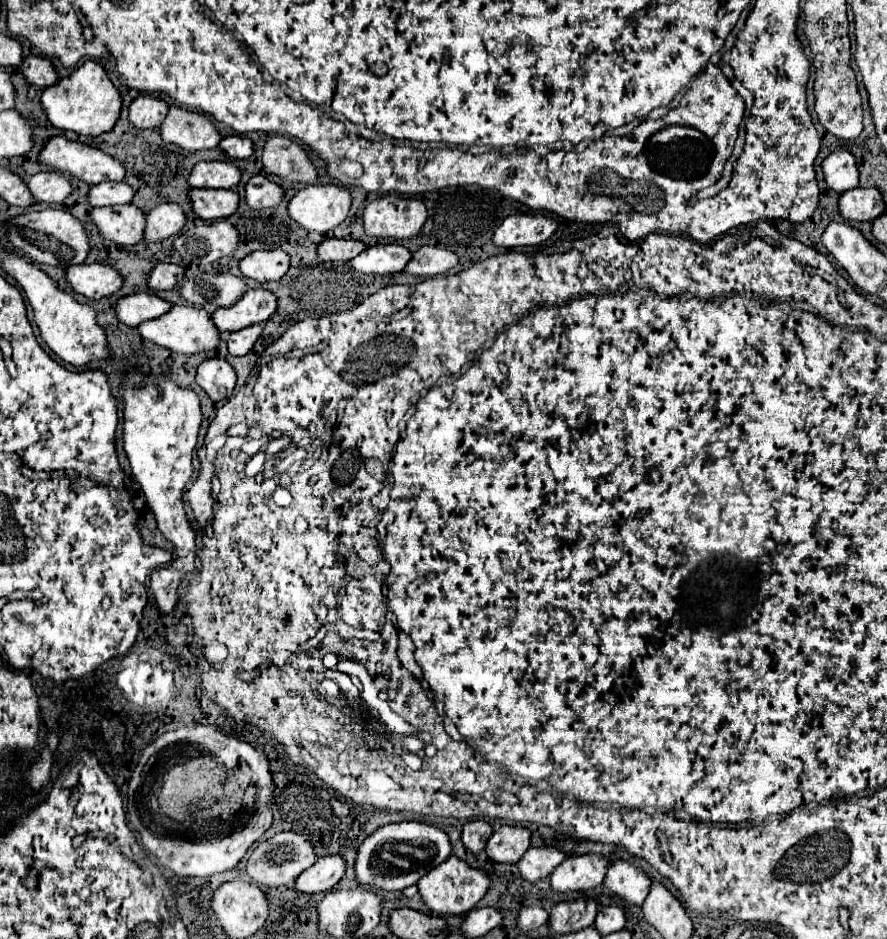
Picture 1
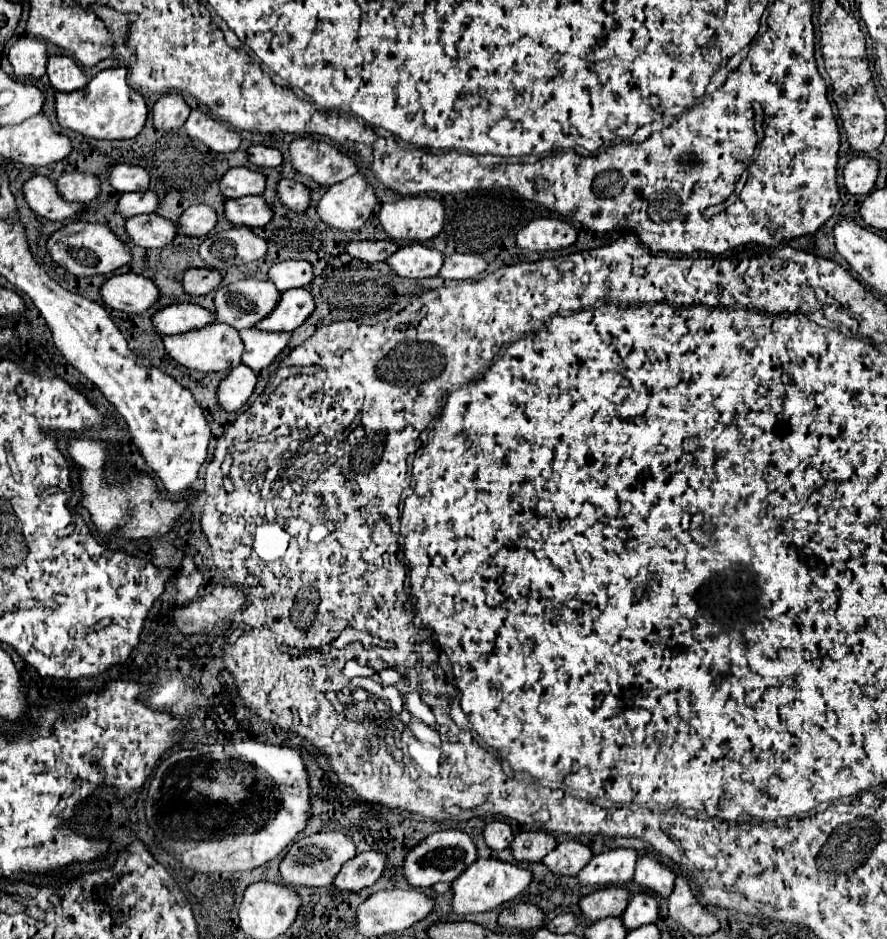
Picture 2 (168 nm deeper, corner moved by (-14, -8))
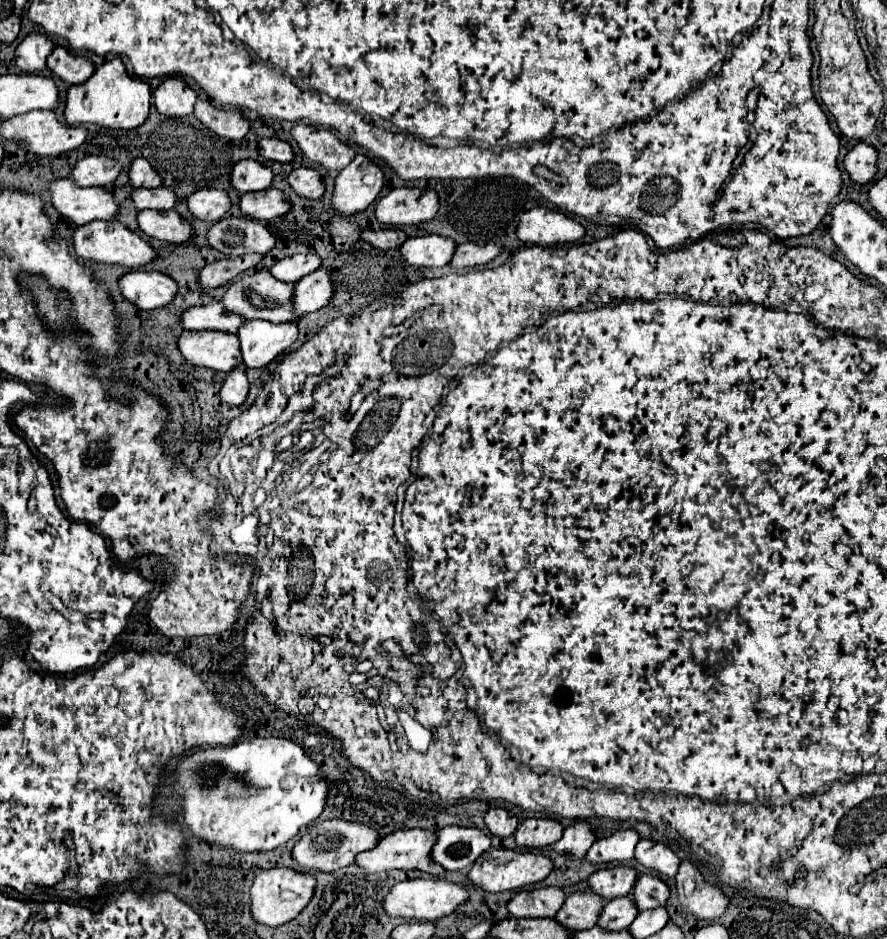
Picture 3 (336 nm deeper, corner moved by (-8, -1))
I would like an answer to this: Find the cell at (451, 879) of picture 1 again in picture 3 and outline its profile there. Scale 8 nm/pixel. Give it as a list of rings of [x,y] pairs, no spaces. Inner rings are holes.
[[[490,850],[484,854],[484,858],[480,858],[474,868],[470,870],[468,878],[472,880],[472,884],[480,886],[486,892],[504,892],[504,890],[518,890],[530,884],[536,884],[540,880],[544,880],[548,874],[552,872],[552,860],[548,856],[542,854],[534,854],[534,852],[516,852],[516,850]]]

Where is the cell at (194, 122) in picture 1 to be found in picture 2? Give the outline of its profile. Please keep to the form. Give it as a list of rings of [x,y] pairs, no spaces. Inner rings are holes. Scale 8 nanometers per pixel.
[[[194,109],[184,125],[186,133],[192,139],[200,139],[208,149],[216,153],[230,153],[236,151],[240,145],[238,133],[228,129],[228,125],[212,119],[210,115]]]

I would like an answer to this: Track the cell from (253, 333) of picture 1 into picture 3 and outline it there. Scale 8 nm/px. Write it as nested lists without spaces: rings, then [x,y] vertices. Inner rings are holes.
[[[248,320],[240,330],[244,364],[248,368],[268,366],[280,354],[284,354],[298,338],[296,324],[272,324],[266,320]]]

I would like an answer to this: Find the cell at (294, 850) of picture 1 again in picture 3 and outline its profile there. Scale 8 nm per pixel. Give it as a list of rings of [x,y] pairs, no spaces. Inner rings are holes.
[[[326,820],[316,824],[314,828],[308,830],[308,834],[304,834],[300,838],[300,842],[294,846],[292,856],[294,860],[304,868],[304,870],[322,870],[322,872],[332,872],[338,868],[346,868],[350,864],[354,864],[356,856],[360,852],[366,852],[370,848],[374,848],[378,844],[382,836],[364,824],[358,822],[348,822],[348,820]]]

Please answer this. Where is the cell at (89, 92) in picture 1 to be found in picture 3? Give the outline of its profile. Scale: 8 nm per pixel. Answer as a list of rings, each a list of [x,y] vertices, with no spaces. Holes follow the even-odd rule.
[[[120,58],[104,62],[96,72],[78,86],[70,86],[66,100],[66,120],[72,126],[78,124],[98,124],[104,128],[136,128],[150,114],[150,84],[144,80],[134,80],[128,76]]]

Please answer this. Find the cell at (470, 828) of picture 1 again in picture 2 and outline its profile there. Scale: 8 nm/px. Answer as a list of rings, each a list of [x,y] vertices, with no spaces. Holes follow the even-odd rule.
[[[492,821],[484,827],[484,841],[490,849],[494,851],[502,851],[506,847],[510,847],[512,837],[510,837],[510,825],[506,825],[504,821]]]

